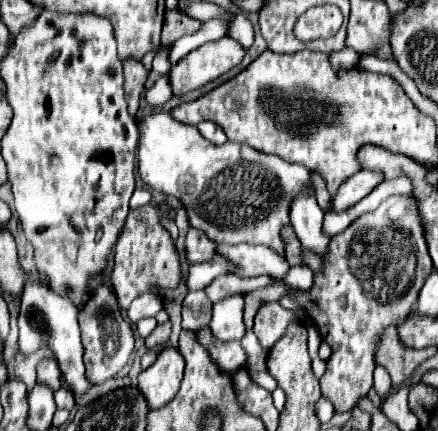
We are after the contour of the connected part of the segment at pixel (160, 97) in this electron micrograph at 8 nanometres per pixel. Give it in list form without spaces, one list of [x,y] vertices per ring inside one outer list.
[[[161,76],[147,92],[145,92],[145,100],[151,108],[161,108],[167,100],[171,98],[171,86],[169,86],[169,76]]]

